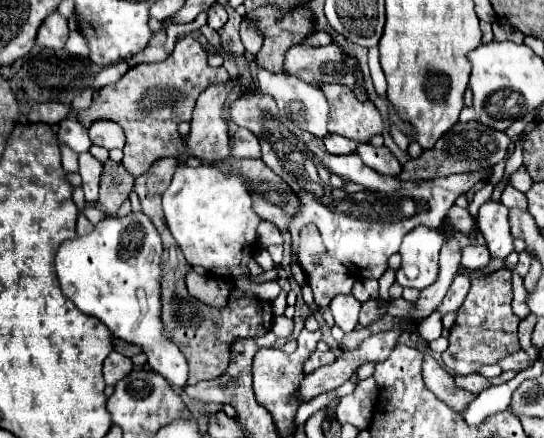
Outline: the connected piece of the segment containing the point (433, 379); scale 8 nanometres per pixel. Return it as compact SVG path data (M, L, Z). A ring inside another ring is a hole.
M432 354L424 356L424 382L436 394L438 400L448 404L458 414L462 414L468 404L476 398L472 392L460 390L454 384L454 378L432 358Z

